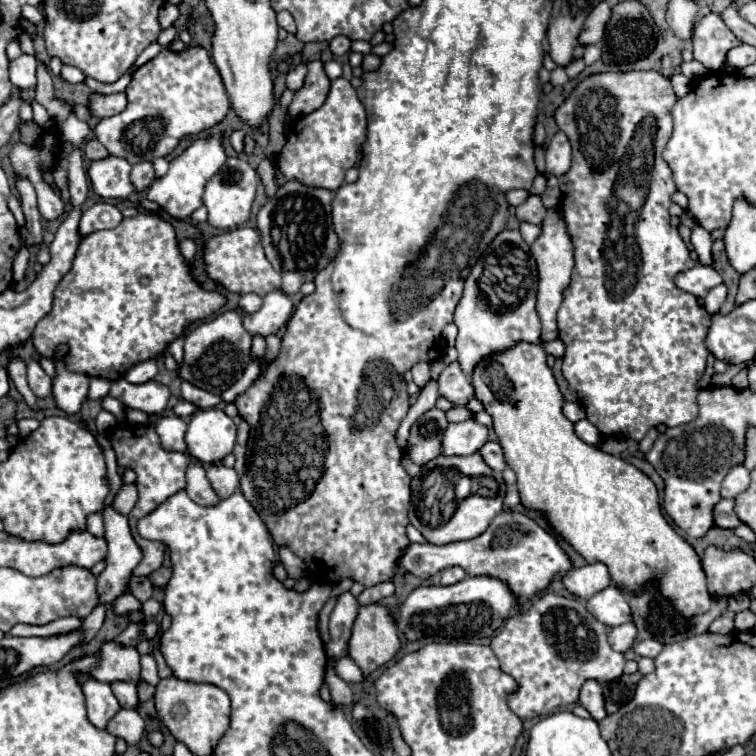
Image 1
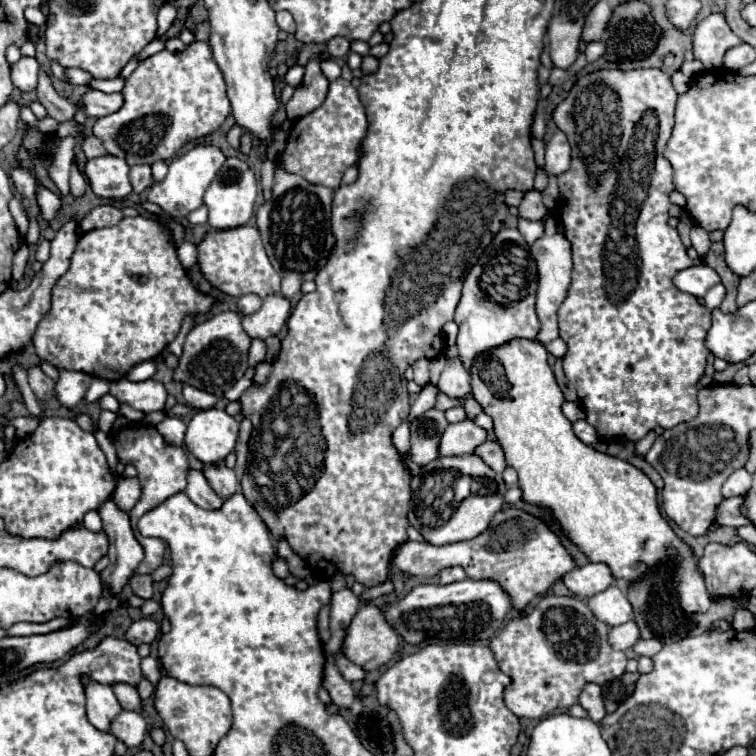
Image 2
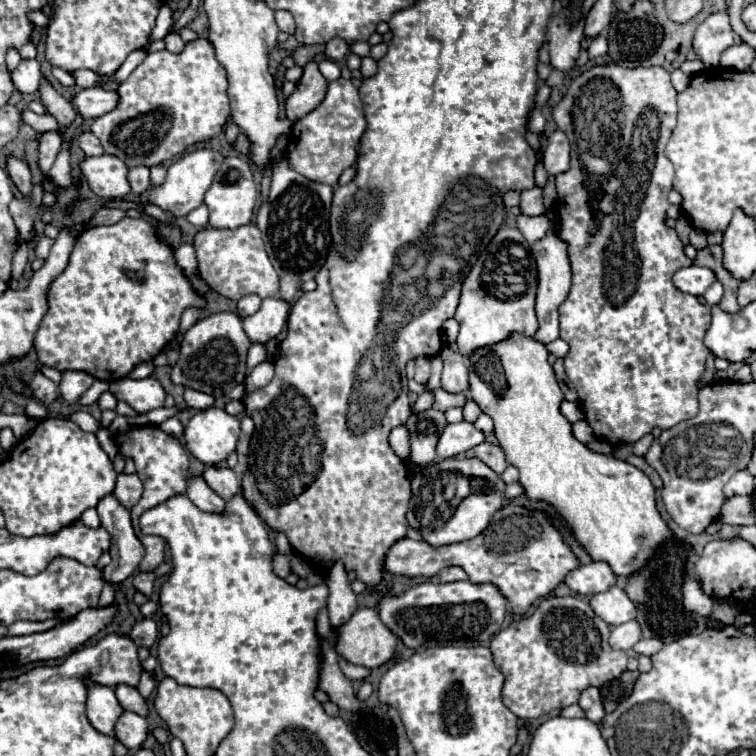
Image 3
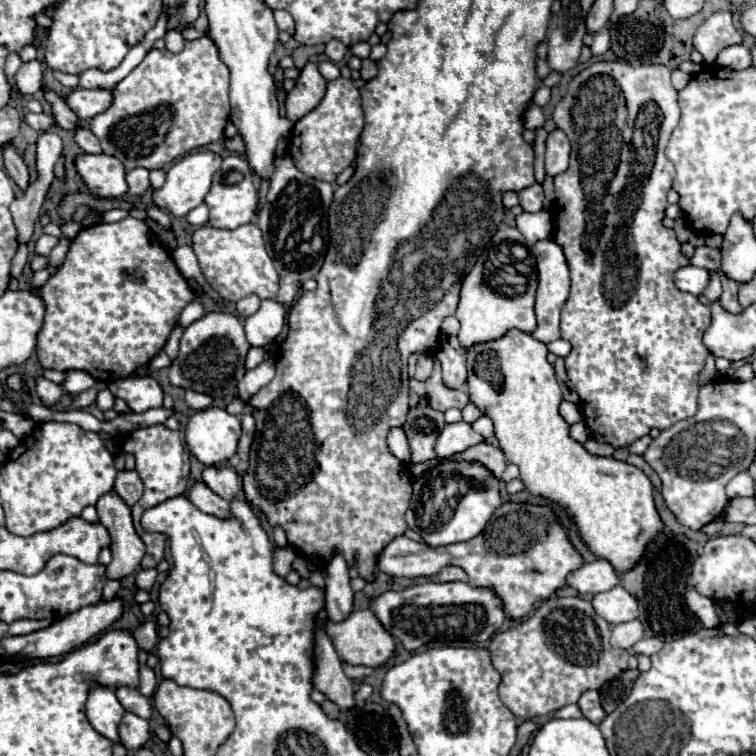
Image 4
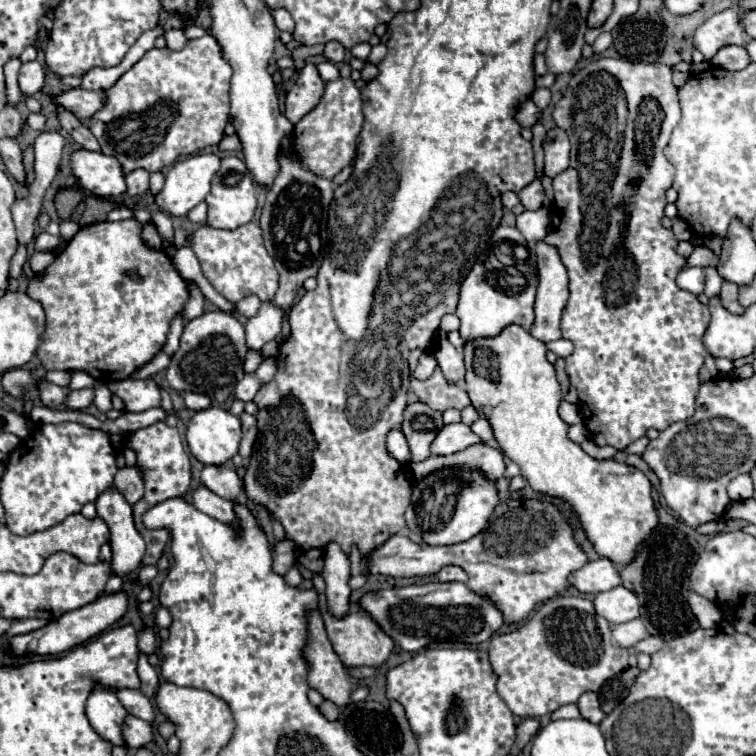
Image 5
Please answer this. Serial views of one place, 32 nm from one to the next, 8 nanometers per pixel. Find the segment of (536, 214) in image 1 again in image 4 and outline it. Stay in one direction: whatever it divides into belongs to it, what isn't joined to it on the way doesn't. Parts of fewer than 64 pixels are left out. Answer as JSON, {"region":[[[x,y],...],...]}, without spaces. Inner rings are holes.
{"region":[[[540,184],[524,188],[518,196],[520,196],[520,206],[522,206],[524,212],[540,212],[542,210],[544,194],[542,194],[542,186]]]}

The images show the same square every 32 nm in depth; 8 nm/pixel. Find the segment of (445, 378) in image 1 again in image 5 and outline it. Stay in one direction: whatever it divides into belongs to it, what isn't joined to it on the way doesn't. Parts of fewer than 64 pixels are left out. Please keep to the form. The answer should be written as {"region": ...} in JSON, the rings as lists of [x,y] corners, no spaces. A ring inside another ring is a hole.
{"region":[[[442,338],[434,350],[434,356],[438,360],[438,366],[442,368],[444,372],[444,378],[452,384],[464,384],[464,374],[466,374],[466,368],[464,368],[464,354],[462,352],[456,352],[456,348],[446,340]]]}

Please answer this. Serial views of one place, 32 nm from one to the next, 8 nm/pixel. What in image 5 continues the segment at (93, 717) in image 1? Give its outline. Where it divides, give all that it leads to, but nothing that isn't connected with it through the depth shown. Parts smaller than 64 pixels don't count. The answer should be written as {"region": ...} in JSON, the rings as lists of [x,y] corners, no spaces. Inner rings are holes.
{"region":[[[94,688],[86,702],[86,716],[92,728],[112,742],[114,746],[124,746],[122,724],[128,716],[126,708],[116,698],[116,692],[110,688]]]}

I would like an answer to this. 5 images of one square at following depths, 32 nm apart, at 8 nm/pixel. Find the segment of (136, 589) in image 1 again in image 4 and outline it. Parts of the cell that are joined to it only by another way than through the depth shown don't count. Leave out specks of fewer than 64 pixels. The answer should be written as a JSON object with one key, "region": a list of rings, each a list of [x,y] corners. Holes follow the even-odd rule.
{"region":[[[156,568],[142,569],[139,574],[135,576],[135,585],[140,590],[150,592],[156,580],[158,572]]]}

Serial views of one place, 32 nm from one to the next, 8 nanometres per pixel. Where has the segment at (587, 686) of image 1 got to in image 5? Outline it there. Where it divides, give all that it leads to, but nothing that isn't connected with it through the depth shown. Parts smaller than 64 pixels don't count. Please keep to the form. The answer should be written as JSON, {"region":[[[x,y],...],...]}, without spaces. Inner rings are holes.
{"region":[[[586,692],[584,696],[580,696],[578,700],[578,708],[580,708],[580,714],[582,718],[590,720],[592,724],[600,724],[602,718],[606,716],[600,708],[600,702],[598,702],[598,694],[596,692]]]}

